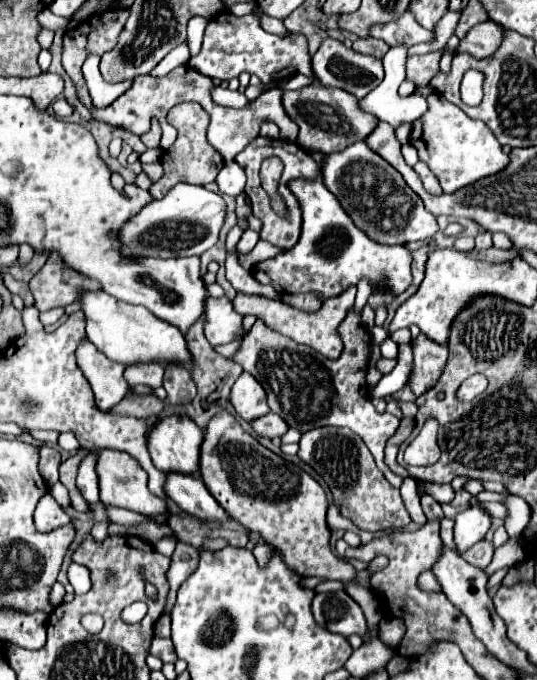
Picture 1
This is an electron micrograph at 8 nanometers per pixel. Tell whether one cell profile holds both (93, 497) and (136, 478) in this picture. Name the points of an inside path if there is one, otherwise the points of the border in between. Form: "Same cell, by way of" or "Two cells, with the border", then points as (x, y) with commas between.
Two cells, with the border (96, 451), (94, 471), (97, 472), (98, 476), (100, 501)

